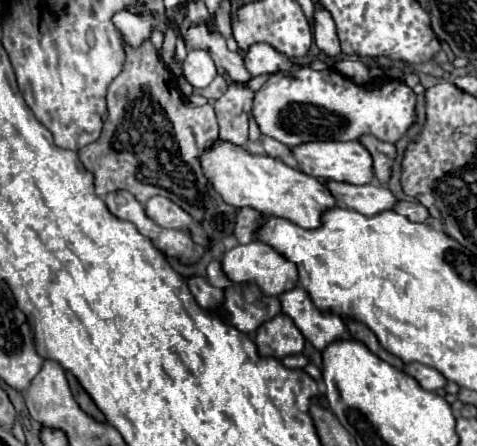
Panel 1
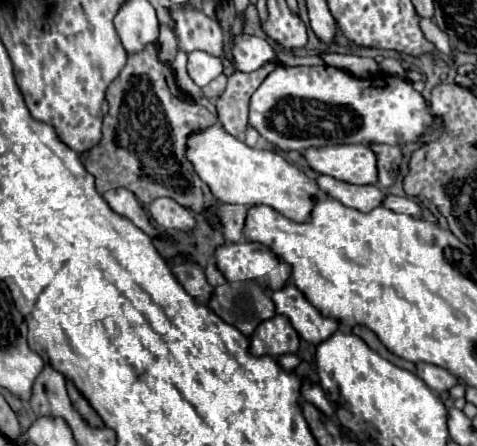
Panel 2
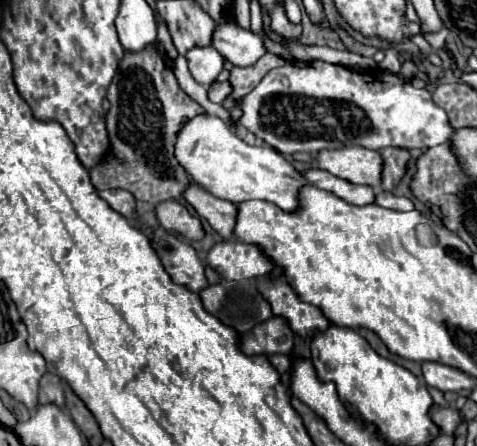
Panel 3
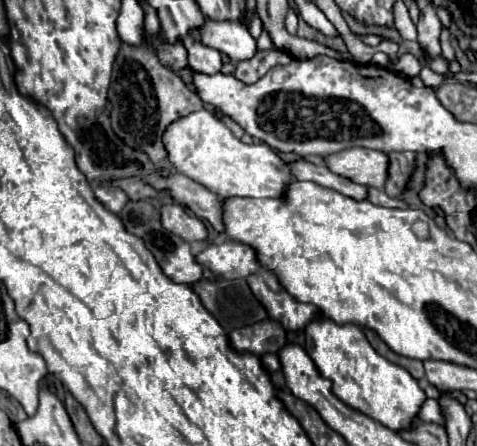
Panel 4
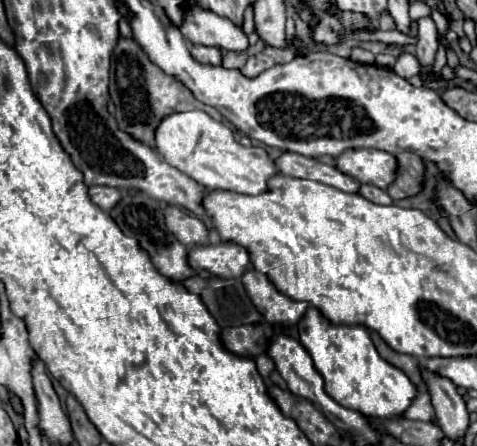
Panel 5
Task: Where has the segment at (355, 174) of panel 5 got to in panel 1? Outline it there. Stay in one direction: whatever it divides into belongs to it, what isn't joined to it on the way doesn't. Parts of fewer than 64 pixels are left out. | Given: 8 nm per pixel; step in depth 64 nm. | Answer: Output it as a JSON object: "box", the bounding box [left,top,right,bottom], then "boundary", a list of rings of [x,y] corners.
{"box":[292,142,374,184],"boundary":[[[312,142],[292,148],[294,158],[300,162],[300,170],[308,176],[330,178],[348,184],[370,184],[374,180],[372,156],[360,142]]]}

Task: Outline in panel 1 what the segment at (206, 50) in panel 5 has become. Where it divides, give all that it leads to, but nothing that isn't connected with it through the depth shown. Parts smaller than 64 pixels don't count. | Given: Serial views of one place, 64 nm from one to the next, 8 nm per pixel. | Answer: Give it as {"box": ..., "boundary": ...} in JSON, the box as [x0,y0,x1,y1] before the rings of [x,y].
{"box":[184,50,216,90],"boundary":[[[200,50],[188,52],[188,58],[184,60],[184,76],[196,90],[206,88],[216,76],[214,60],[208,56],[208,52]]]}

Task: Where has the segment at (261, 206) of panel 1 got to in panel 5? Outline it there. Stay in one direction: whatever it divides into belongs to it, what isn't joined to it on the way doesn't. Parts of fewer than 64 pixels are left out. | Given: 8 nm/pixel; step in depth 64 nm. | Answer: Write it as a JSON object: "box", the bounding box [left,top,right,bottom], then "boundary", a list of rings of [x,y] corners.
{"box":[154,110,276,194],"boundary":[[[202,110],[174,112],[160,120],[154,132],[156,152],[174,168],[196,180],[208,190],[230,190],[240,194],[260,194],[268,176],[276,174],[272,158],[260,146],[242,146],[234,140],[232,130],[224,122],[212,120]]]}

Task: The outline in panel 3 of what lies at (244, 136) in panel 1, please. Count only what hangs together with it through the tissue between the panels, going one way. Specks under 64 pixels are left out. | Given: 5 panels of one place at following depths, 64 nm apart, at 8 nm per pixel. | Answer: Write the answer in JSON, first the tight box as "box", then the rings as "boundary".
{"box":[222,54,288,122],"boundary":[[[264,54],[262,58],[258,58],[258,62],[254,66],[246,66],[246,68],[240,68],[240,66],[234,66],[232,72],[230,72],[230,82],[232,82],[232,88],[234,92],[228,96],[228,100],[222,104],[224,108],[228,108],[228,112],[232,114],[232,118],[238,122],[240,118],[240,108],[236,106],[236,100],[240,96],[246,96],[272,68],[276,66],[284,66],[288,60],[284,60],[282,56],[276,56],[276,54]]]}

